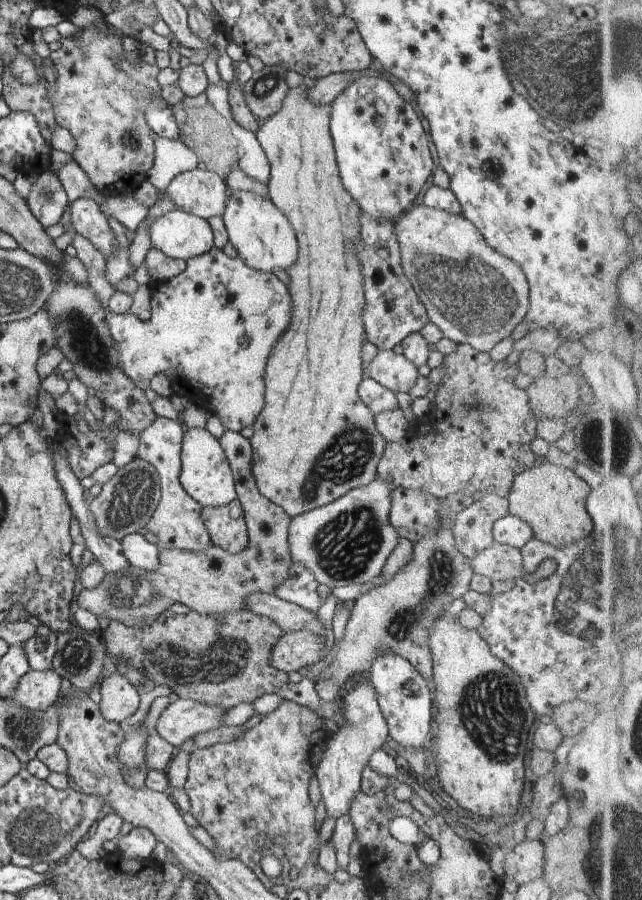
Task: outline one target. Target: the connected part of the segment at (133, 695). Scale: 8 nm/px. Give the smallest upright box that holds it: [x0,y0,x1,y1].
[96,671,140,724]

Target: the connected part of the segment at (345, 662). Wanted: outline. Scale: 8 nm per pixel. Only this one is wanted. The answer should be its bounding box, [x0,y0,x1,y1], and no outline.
[317,494,474,697]

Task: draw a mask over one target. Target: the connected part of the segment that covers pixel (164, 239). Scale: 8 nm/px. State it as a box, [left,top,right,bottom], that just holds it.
[148,208,214,261]

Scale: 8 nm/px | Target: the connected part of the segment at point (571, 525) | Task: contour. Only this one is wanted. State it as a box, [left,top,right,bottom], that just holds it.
[507,459,593,548]

